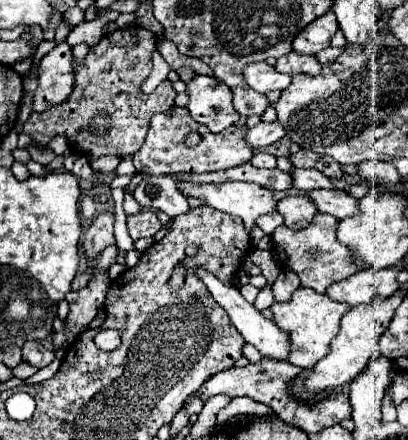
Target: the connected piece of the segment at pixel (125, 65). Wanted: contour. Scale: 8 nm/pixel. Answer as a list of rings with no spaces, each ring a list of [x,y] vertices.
[[[129,26],[107,32],[87,58],[75,64],[75,90],[71,98],[51,110],[33,112],[23,130],[35,144],[47,146],[55,136],[65,136],[77,152],[89,160],[101,156],[133,156],[145,142],[153,114],[173,106],[175,92],[169,80],[161,82],[153,94],[143,94],[141,84],[151,72],[151,54],[157,38],[143,26]]]

